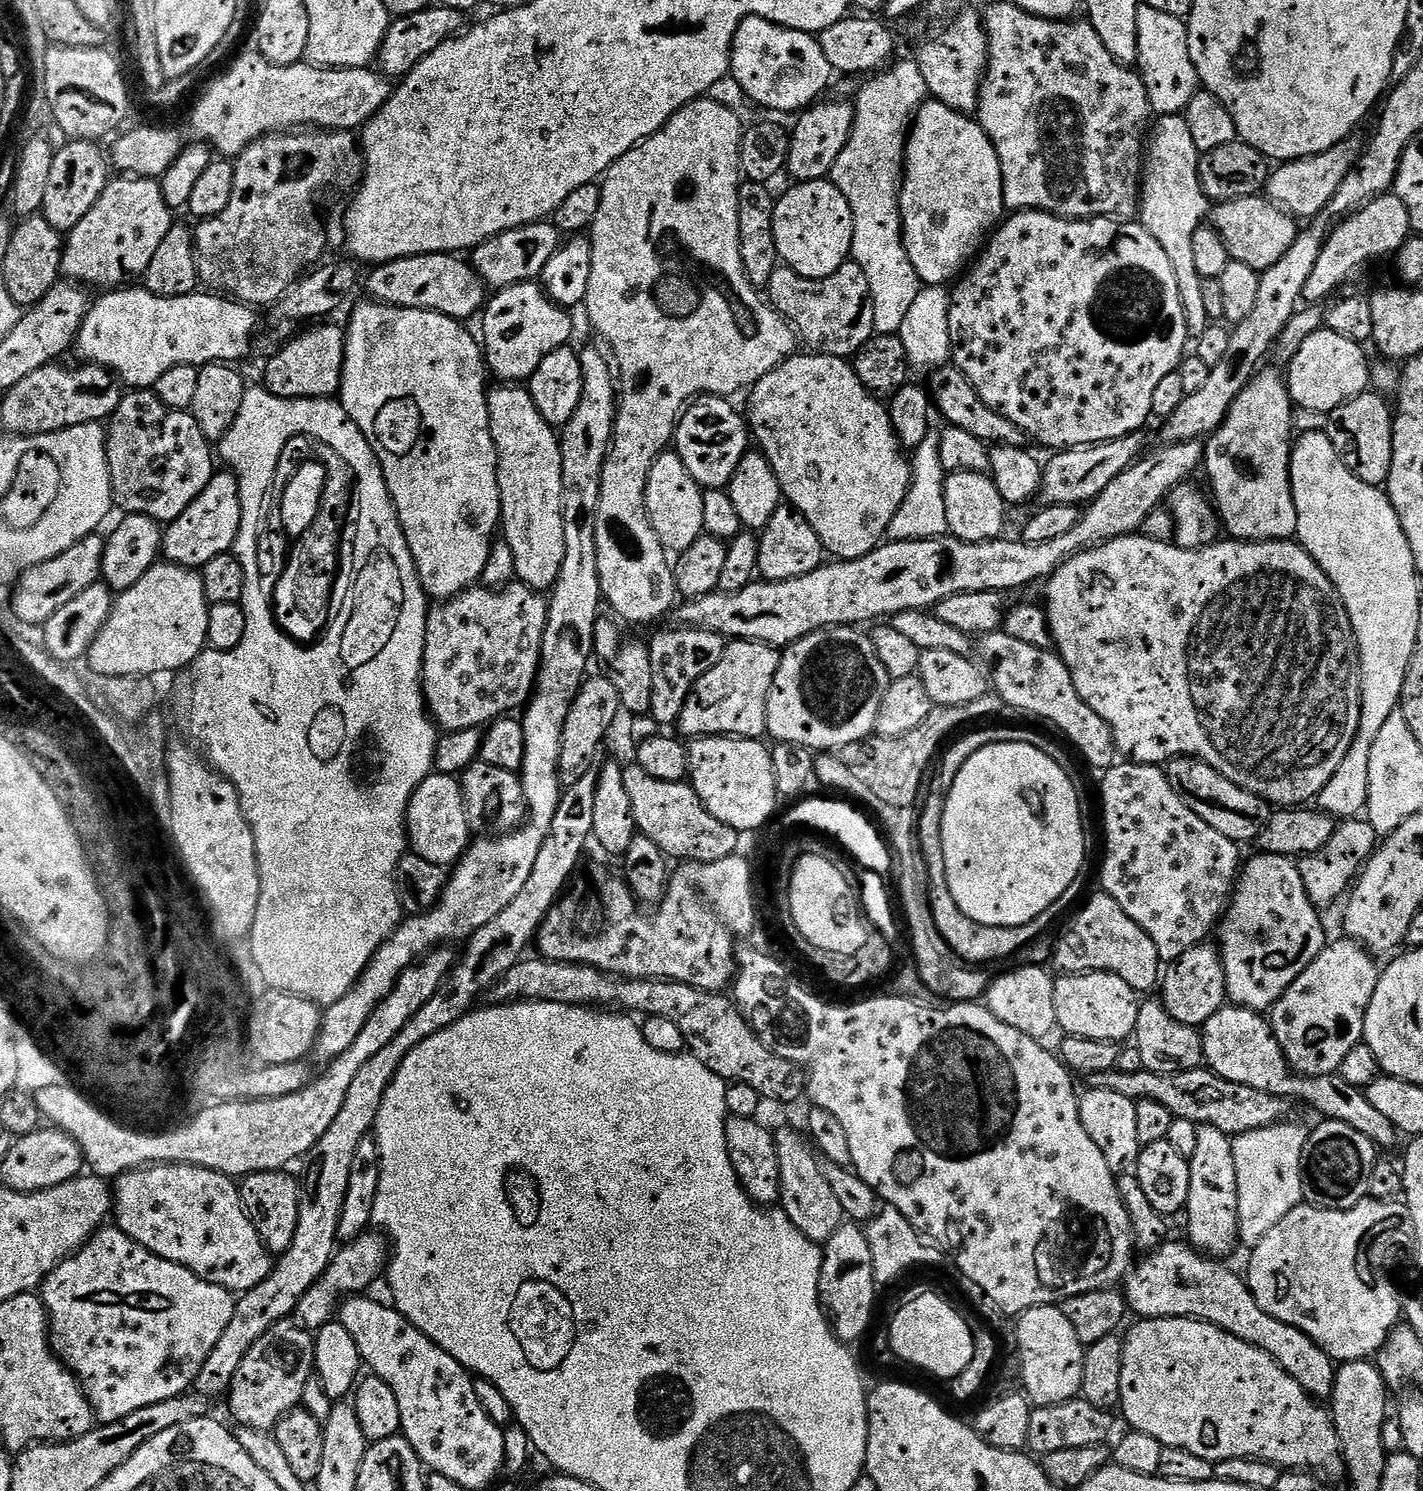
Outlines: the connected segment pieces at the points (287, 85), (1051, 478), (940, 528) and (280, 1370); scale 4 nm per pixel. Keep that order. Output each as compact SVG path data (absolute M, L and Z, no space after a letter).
M249 50L241 60L236 60L204 92L204 97L192 112L195 139L207 142L221 157L235 158L261 136L300 130L311 126L316 130L360 130L375 118L378 110L392 97L393 85L389 77L371 67L323 68L309 62L282 66L275 64L255 50Z
M1143 431L1132 432L1129 436L1123 436L1110 442L1101 444L1087 444L1081 448L1069 448L1055 453L1056 456L1049 464L1045 463L1040 478L1040 491L1038 500L1041 505L1049 504L1074 504L1087 506L1092 503L1118 474L1122 474L1135 464L1141 456L1145 455Z
M933 430L926 434L922 446L918 446L911 453L912 484L908 487L906 498L902 506L898 506L898 514L888 527L887 539L893 540L929 540L935 536L949 535L946 522L946 494L944 493L945 470L942 466L942 454L940 453L939 431Z
M295 1319L279 1320L250 1348L250 1354L243 1359L238 1374L234 1374L226 1401L233 1418L237 1420L235 1423L242 1428L271 1433L284 1418L301 1407L300 1399L307 1388L308 1401L302 1404L303 1411L314 1414L321 1422L328 1420L334 1401L330 1394L326 1394L319 1379L314 1378L315 1371L316 1342L313 1333Z

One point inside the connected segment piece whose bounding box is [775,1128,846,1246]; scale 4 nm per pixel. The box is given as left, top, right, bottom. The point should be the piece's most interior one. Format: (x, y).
(805, 1196)

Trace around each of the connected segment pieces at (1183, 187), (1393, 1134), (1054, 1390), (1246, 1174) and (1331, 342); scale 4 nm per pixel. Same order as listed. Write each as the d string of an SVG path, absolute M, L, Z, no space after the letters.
M1183 115L1162 116L1155 121L1150 132L1150 143L1146 148L1138 220L1155 238L1158 246L1166 250L1166 258L1170 258L1170 266L1174 266L1174 274L1178 274L1178 282L1184 290L1188 290L1192 280L1194 284L1194 230L1198 230L1207 221L1204 219L1207 218L1210 207L1210 201L1204 195L1199 180L1201 155L1194 146L1194 138L1190 138L1190 126Z
M1225 1006L1202 1026L1201 1040L1207 1067L1227 1081L1251 1086L1294 1102L1300 1100L1314 1108L1324 1120L1337 1120L1354 1126L1354 1130L1358 1130L1358 1134L1366 1134L1377 1149L1395 1146L1398 1133L1394 1122L1389 1122L1370 1105L1361 1089L1348 1084L1339 1074L1301 1076L1293 1072L1281 1044L1273 1034L1271 1023L1261 1013L1239 1006Z
M1039 1304L1036 1308L1020 1313L1015 1324L1016 1344L1020 1347L1020 1376L1024 1379L1023 1391L1029 1401L1035 1407L1045 1408L1077 1399L1082 1386L1085 1345L1081 1344L1078 1334L1074 1334L1074 1326L1070 1326L1070 1318L1066 1318L1063 1307Z
M1293 1122L1271 1124L1268 1128L1235 1137L1234 1170L1238 1170L1238 1240L1241 1245L1255 1246L1304 1200L1302 1154L1308 1132Z
M1327 330L1310 334L1310 338L1302 342L1298 354L1294 354L1286 366L1286 383L1293 405L1297 409L1330 413L1338 406L1350 402L1350 398L1369 391L1370 356L1364 351L1361 345L1350 342L1350 338L1342 338L1342 334Z

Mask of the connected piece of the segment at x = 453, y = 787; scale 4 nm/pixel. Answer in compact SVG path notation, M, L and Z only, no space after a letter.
M433 771L417 786L408 803L408 843L415 855L441 866L455 865L470 843L468 811L459 779Z

